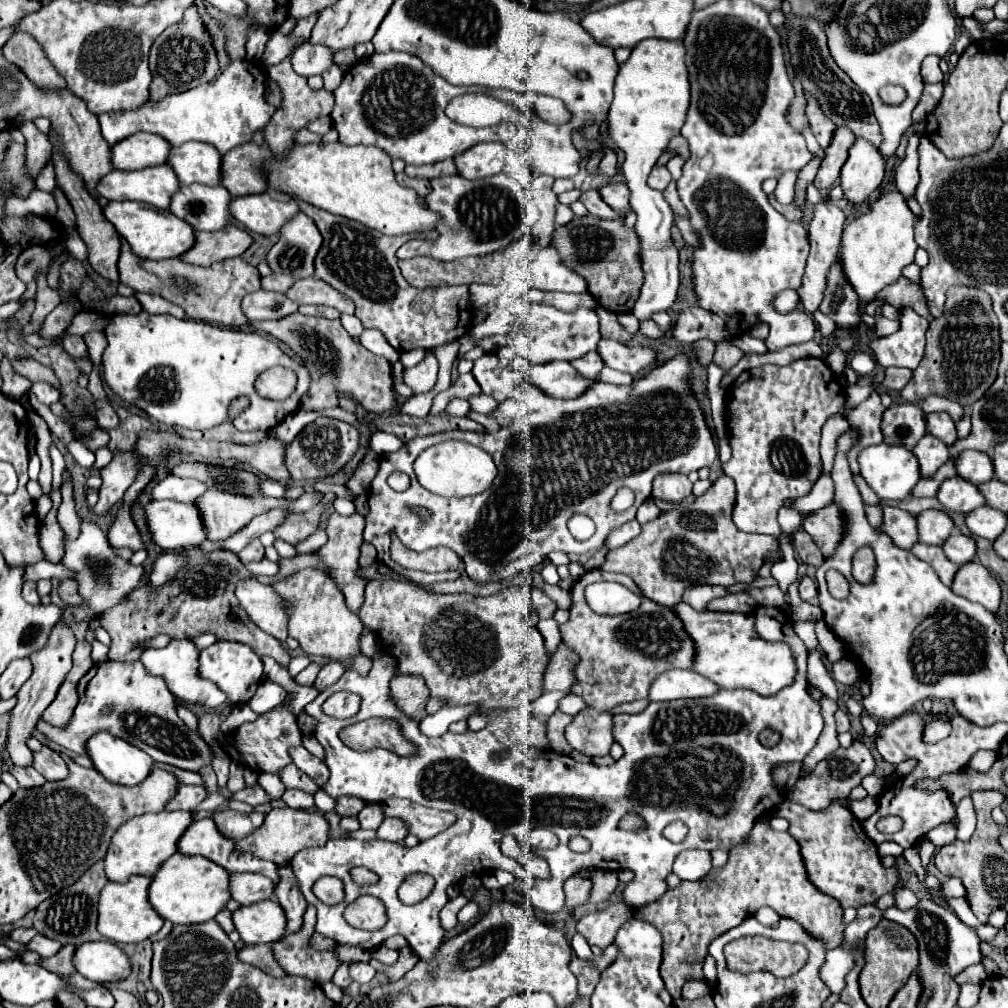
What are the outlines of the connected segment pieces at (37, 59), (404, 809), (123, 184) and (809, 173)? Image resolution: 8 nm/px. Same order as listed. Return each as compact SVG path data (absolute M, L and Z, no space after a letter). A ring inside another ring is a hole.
M28 32L14 34L2 46L2 54L8 62L16 64L32 82L40 84L42 88L50 88L50 90L66 88L64 78L56 72L50 60L46 60L42 46Z
M392 798L392 800L384 802L382 808L384 808L386 816L404 818L410 826L410 834L414 834L420 842L444 832L456 820L456 816L452 812L426 808L422 804L414 804L410 800L402 800L402 798Z
M168 164L122 172L112 170L98 182L98 194L106 200L140 200L160 210L168 210L174 192L178 192L178 178Z
M812 158L808 164L806 164L806 168L802 168L800 172L798 172L798 180L796 180L796 198L794 198L794 206L798 208L798 210L806 210L806 188L808 188L808 184L814 180L814 176L816 176L816 172L818 172L818 168L820 168L820 162L822 162L822 158Z

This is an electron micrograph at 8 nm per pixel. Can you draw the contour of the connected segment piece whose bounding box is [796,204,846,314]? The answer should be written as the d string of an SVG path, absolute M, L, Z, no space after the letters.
M816 204L814 206L814 218L808 226L808 242L810 242L810 256L808 256L808 264L806 264L806 272L802 278L802 286L796 290L800 296L800 302L804 306L804 310L808 314L816 312L820 302L822 302L822 292L826 288L826 276L830 266L834 264L834 258L838 254L838 240L842 236L842 228L844 228L844 212L834 206L834 204Z

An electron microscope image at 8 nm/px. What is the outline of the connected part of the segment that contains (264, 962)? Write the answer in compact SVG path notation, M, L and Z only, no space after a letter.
M244 946L238 950L238 958L260 970L266 970L266 974L270 974L270 976L276 976L276 978L286 976L282 966L276 962L270 946Z

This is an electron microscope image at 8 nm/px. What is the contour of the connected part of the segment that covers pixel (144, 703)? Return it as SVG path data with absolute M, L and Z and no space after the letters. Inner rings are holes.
M108 660L108 662L102 662L102 664L96 664L78 684L78 692L80 692L80 702L74 710L74 716L70 720L70 724L66 728L54 728L50 726L48 722L40 720L38 722L38 732L42 732L50 742L56 742L58 746L74 752L74 754L82 754L86 756L86 740L90 740L90 736L98 734L98 732L112 732L124 740L128 740L130 744L136 744L140 746L144 752L148 752L156 762L162 762L162 764L170 764L170 766L176 766L180 770L192 770L192 772L200 772L204 766L210 766L212 760L214 760L214 750L204 742L204 738L196 732L196 730L190 730L176 714L176 708L174 708L174 696L172 692L166 688L166 682L158 676L150 676L146 672L146 668L142 666L142 662L114 662L114 660ZM106 706L114 706L114 712L112 716L104 716L102 710Z

